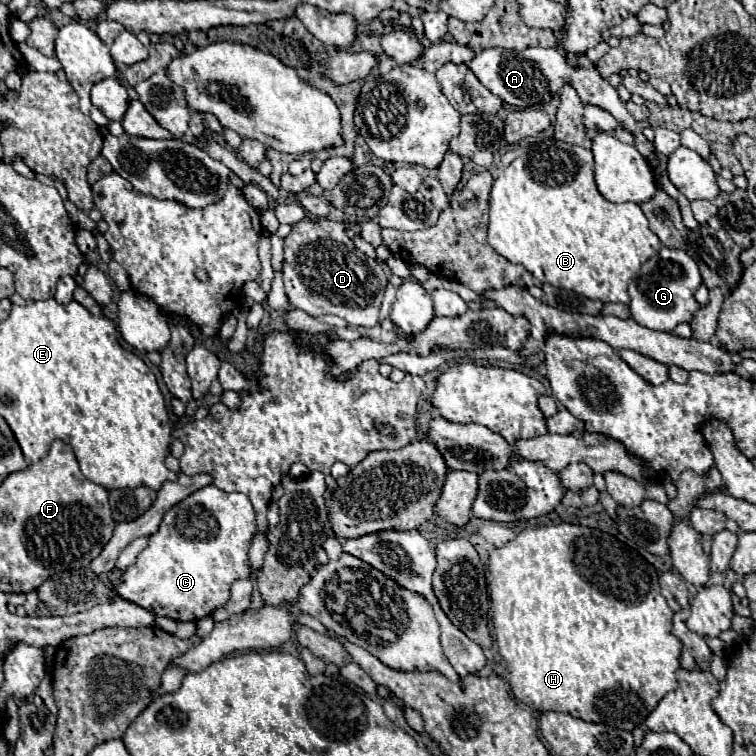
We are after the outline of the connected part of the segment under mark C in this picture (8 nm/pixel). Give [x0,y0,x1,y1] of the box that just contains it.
[116,484,256,622]

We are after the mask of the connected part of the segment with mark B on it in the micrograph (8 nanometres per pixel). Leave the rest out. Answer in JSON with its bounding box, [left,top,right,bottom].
[488,138,662,304]

